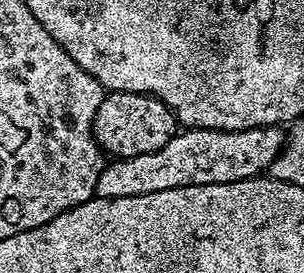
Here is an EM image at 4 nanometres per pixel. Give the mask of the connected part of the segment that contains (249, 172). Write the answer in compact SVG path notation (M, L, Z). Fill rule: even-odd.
M201 127L184 129L154 153L142 153L142 157L126 157L105 162L98 177L95 198L138 197L142 193L162 193L162 189L178 189L190 185L222 185L230 181L255 179L267 172L268 166L278 157L285 142L286 135L280 127L255 127L245 131L219 131Z

